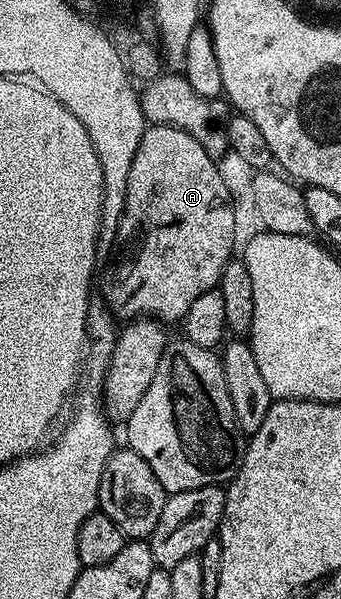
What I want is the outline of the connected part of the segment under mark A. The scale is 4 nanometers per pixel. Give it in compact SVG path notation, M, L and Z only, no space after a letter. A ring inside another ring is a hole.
M149 124L146 127L137 142L137 149L131 162L131 174L127 174L127 198L123 206L123 218L119 218L119 230L115 234L115 247L112 249L113 265L109 268L109 277L105 280L105 300L108 311L114 317L117 316L121 322L128 322L138 318L152 318L162 322L168 320L184 321L187 310L191 302L195 302L201 294L207 294L208 291L216 289L221 281L225 267L229 264L231 257L234 255L233 239L234 235L234 215L232 213L232 202L223 181L220 178L220 172L217 169L214 157L203 150L203 146L191 134L179 130L175 126L166 124Z

